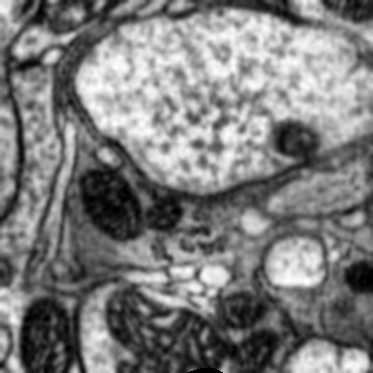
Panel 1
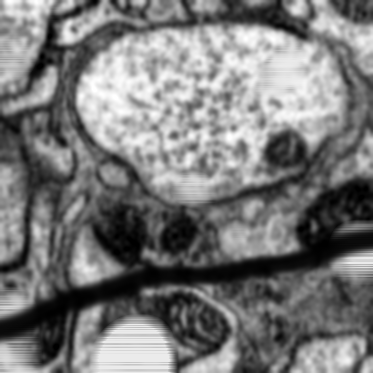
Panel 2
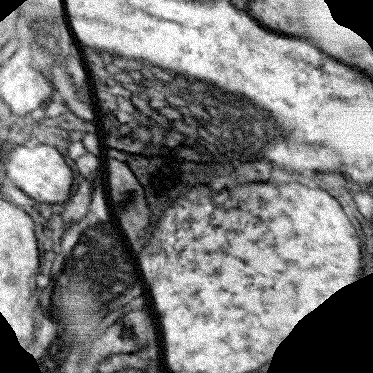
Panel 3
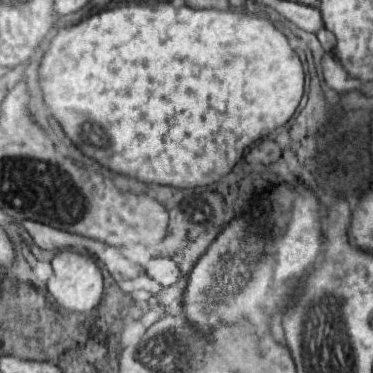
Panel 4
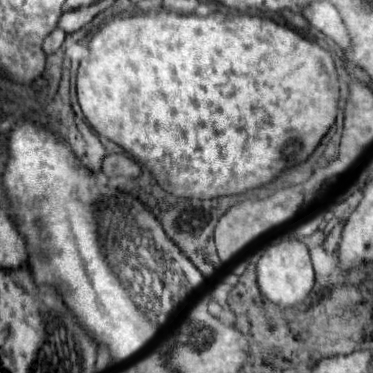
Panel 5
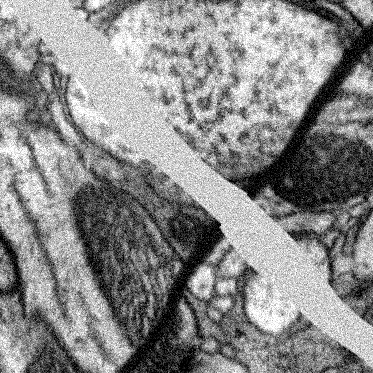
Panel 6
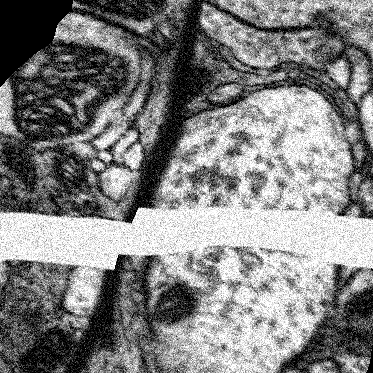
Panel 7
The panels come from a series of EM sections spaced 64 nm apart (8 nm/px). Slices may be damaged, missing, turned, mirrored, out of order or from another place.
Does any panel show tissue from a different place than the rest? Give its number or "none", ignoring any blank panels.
none

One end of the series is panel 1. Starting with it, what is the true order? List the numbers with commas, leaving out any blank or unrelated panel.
1, 7, 2, 4, 5, 6, 3

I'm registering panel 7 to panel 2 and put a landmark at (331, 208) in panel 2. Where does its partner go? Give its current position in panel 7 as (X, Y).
(114, 325)

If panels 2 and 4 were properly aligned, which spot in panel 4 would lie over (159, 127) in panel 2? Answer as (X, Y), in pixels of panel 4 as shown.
(217, 114)

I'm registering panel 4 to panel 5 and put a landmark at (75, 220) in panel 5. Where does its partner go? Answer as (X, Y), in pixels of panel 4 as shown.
(305, 211)

